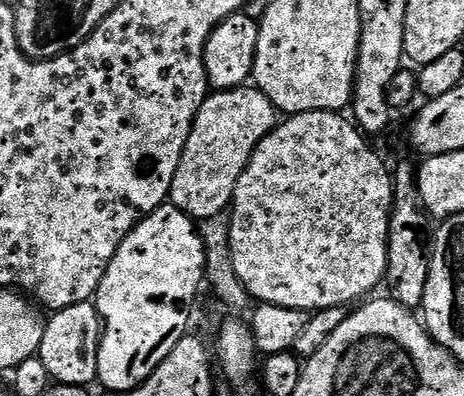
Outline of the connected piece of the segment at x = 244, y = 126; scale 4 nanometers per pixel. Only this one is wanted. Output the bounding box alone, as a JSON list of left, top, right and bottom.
[169,86,280,222]

